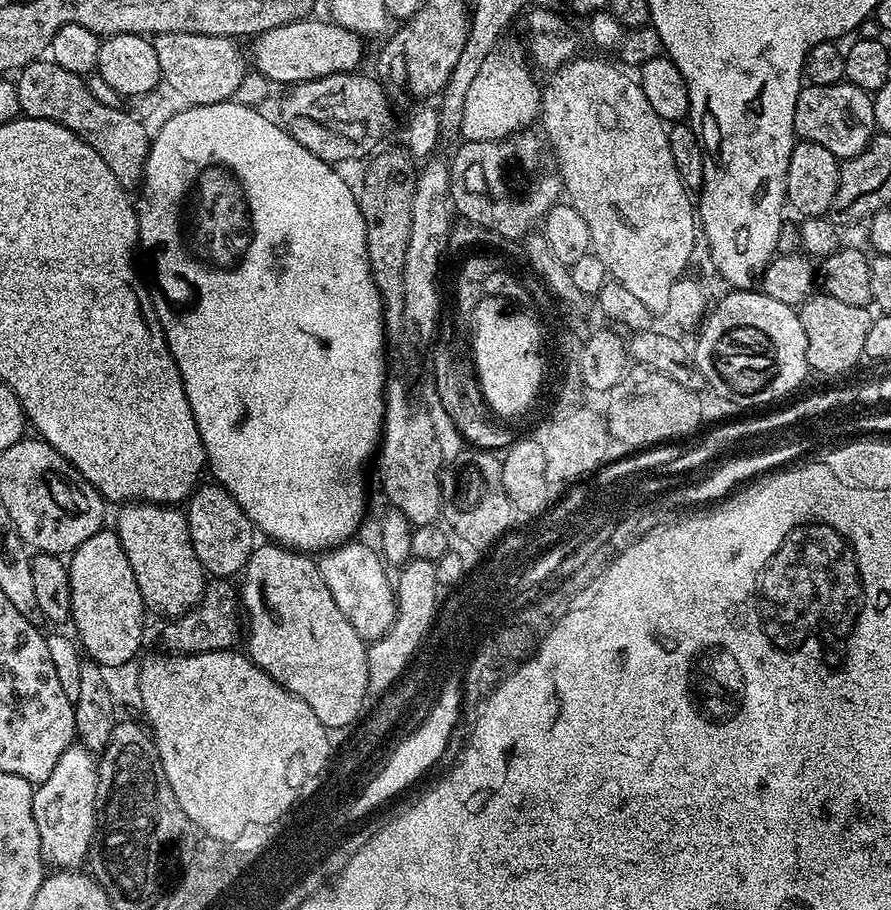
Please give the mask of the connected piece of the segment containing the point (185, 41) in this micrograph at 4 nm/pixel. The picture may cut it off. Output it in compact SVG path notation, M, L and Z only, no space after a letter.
M160 34L151 39L155 54L158 57L159 70L163 83L178 94L187 105L214 105L229 101L240 86L248 71L248 60L239 48L240 44L230 39L217 38L202 34Z

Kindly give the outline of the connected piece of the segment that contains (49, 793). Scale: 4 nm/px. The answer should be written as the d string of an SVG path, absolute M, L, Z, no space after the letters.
M73 744L63 752L49 778L35 787L34 822L37 823L44 861L60 870L74 870L86 858L98 830L96 814L95 755L81 744Z

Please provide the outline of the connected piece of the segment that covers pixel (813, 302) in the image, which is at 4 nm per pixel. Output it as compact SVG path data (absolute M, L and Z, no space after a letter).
M813 294L798 308L802 330L806 330L806 358L808 364L824 370L829 378L848 372L864 356L866 334L874 319L873 313L862 306L838 302L827 294Z

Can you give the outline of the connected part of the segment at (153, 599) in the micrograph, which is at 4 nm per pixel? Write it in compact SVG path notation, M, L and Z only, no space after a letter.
M128 502L116 516L114 531L122 542L122 550L126 550L126 558L130 558L130 570L134 570L134 582L138 582L138 590L142 594L145 605L152 608L164 618L175 618L192 607L204 597L206 573L202 562L198 562L198 554L194 554L194 546L190 542L188 517L179 507Z

